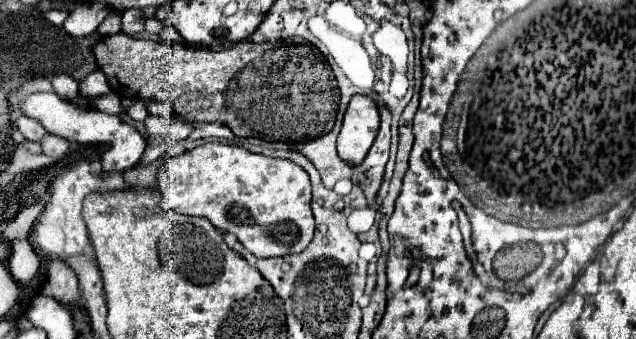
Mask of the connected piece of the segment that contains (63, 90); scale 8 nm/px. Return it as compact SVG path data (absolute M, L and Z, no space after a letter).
M56 75L52 79L52 87L54 87L56 95L66 101L72 101L74 97L78 97L78 83L68 75Z

